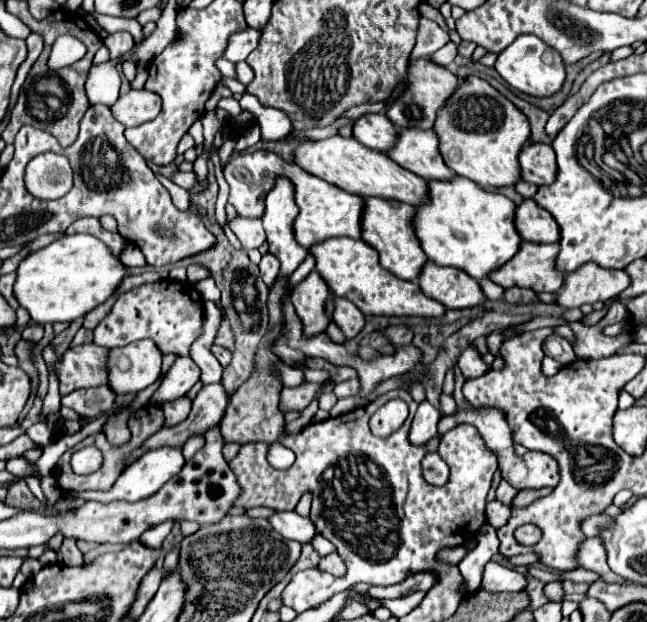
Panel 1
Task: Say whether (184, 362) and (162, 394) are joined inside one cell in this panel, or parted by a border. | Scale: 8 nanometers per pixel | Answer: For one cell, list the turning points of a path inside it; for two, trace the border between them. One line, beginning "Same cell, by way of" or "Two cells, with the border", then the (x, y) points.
Same cell, by way of (177, 379)

